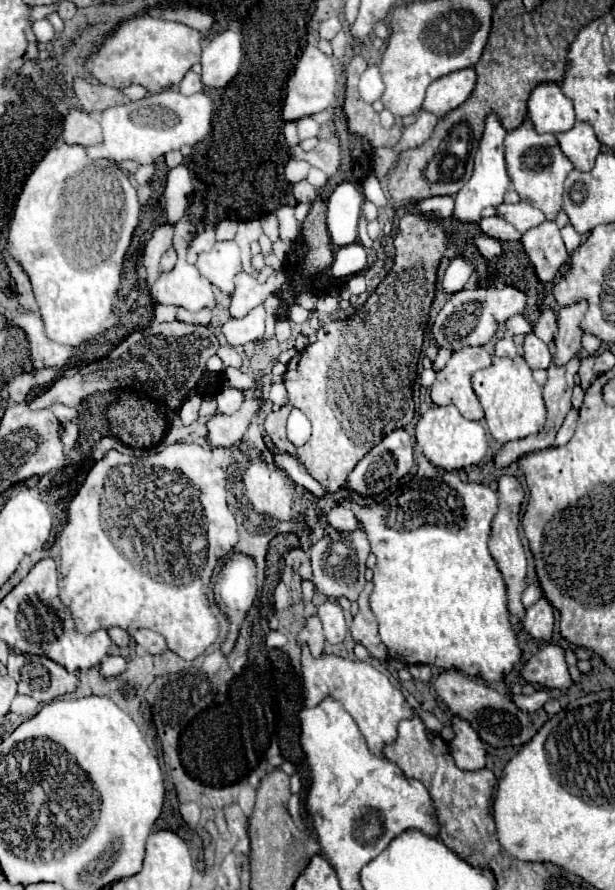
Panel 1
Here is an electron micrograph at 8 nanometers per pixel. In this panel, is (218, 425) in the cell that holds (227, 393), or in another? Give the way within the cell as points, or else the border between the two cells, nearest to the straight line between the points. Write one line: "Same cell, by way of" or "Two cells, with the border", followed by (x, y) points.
Two cells, with the border (218, 414), (222, 413), (223, 415), (234, 415), (242, 407), (244, 401), (244, 394)

